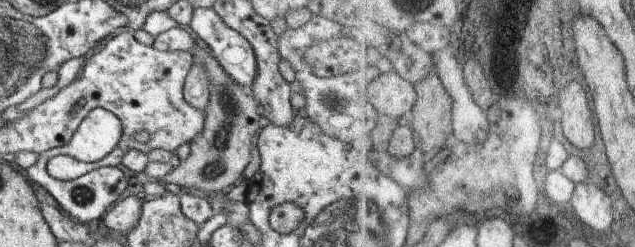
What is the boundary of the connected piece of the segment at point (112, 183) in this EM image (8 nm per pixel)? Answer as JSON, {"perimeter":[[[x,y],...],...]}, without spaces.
{"perimeter":[[[54,149],[47,150],[39,154],[39,159],[34,166],[26,169],[27,177],[32,182],[36,182],[45,188],[51,196],[53,196],[64,212],[68,212],[68,216],[76,218],[80,223],[92,223],[93,220],[102,218],[102,214],[122,198],[124,190],[127,187],[126,176],[124,172],[117,167],[100,167],[91,168],[79,177],[71,181],[61,181],[52,178],[47,171],[47,164],[51,158],[56,156]]]}

